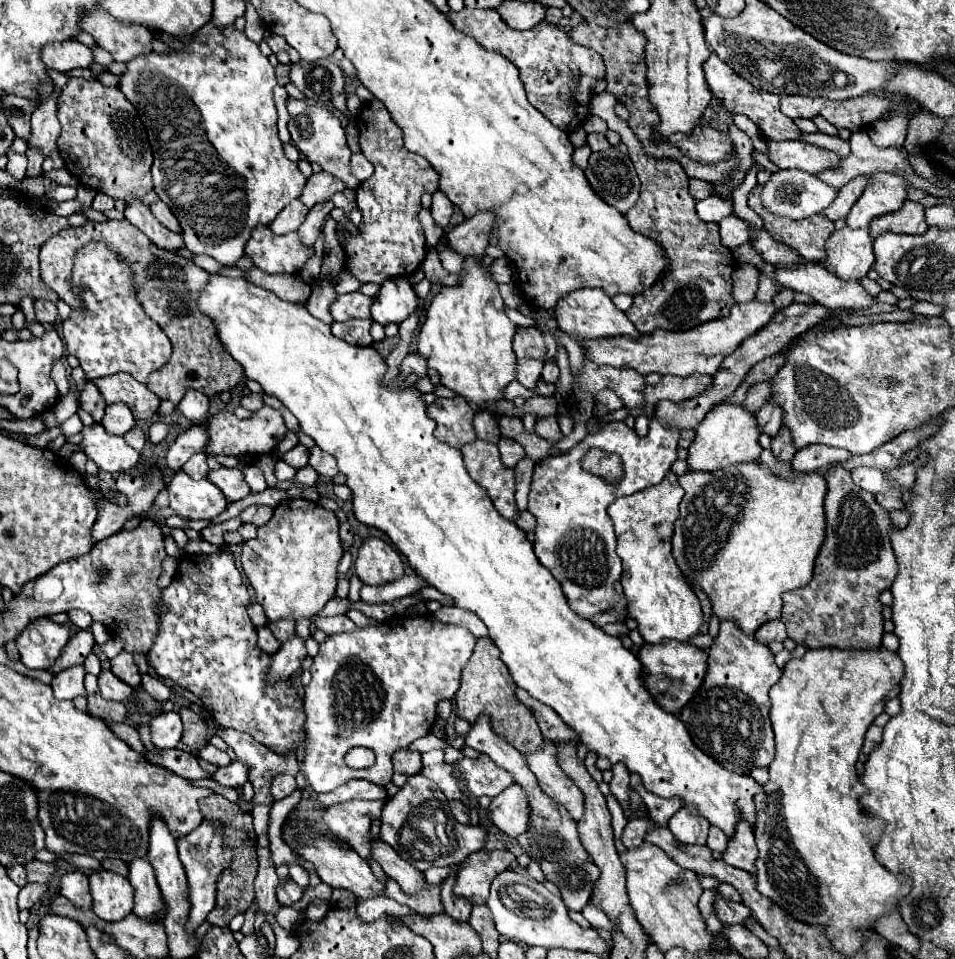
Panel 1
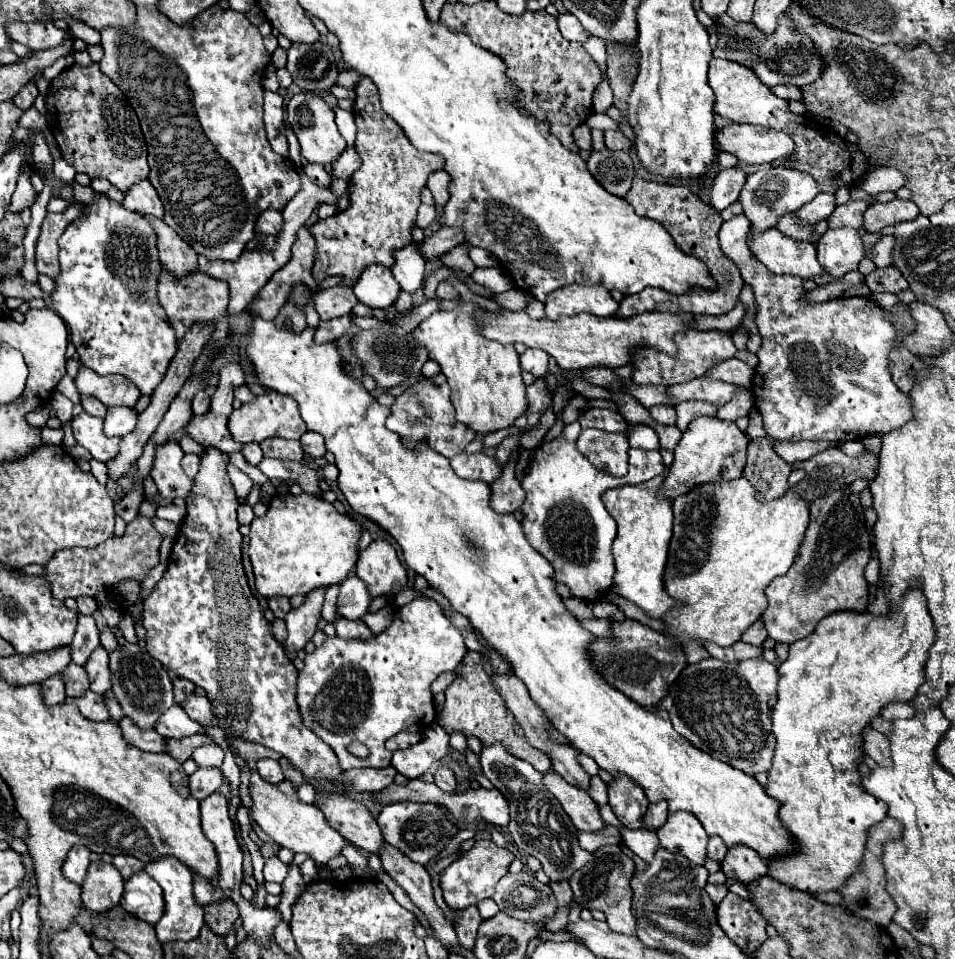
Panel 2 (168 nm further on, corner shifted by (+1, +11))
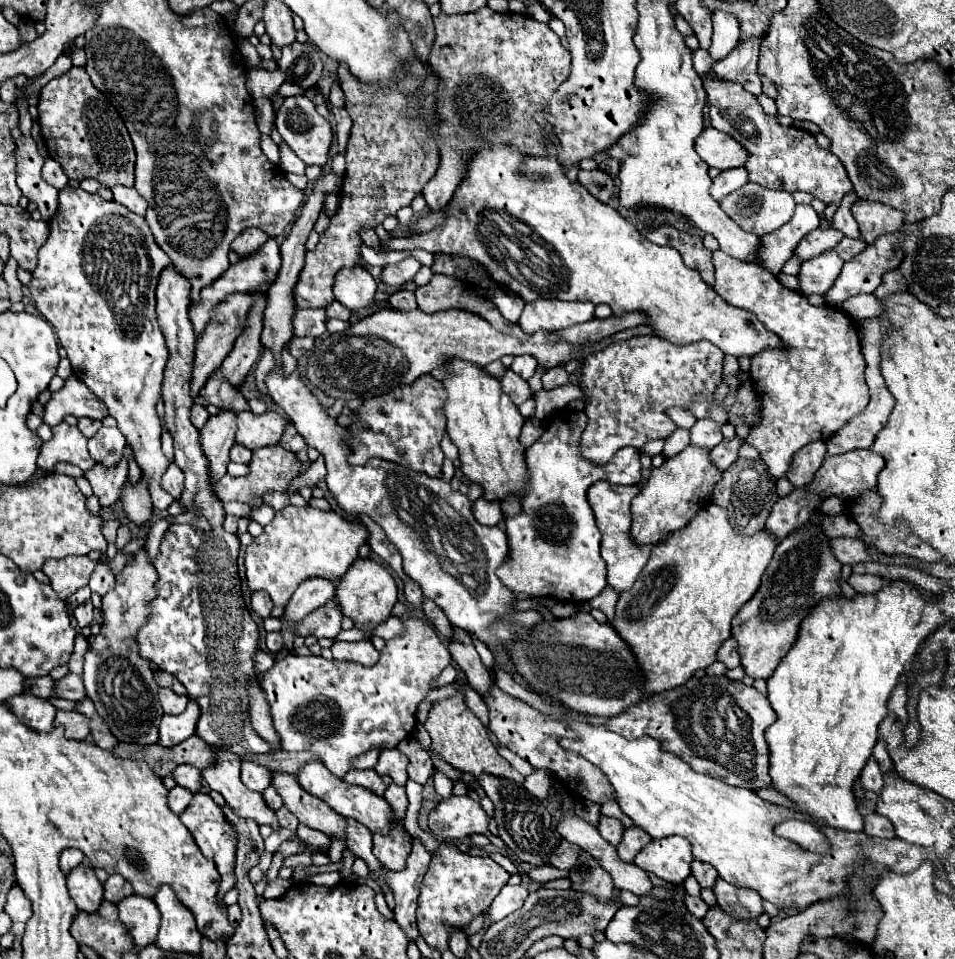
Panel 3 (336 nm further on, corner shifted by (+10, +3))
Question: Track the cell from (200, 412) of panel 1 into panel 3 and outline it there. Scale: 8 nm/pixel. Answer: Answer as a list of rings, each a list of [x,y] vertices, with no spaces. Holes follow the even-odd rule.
[[[198,403],[192,405],[192,423],[194,423],[196,429],[202,429],[202,427],[206,425],[208,417],[210,417],[210,415],[208,415],[206,407],[202,407],[202,405],[198,405]]]

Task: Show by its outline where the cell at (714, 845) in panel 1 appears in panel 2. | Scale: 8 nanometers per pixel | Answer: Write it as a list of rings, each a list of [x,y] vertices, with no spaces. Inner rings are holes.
[[[709,837],[709,845],[707,845],[707,857],[721,863],[723,857],[727,853],[727,847],[723,845],[723,841],[719,837]]]

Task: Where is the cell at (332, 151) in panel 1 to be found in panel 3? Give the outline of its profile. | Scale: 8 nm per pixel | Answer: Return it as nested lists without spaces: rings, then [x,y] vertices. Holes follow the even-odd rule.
[[[298,95],[298,97],[286,97],[282,107],[278,109],[276,113],[276,129],[278,133],[282,135],[284,143],[306,163],[306,165],[324,165],[328,159],[330,159],[330,145],[334,141],[334,135],[332,135],[332,129],[330,129],[330,123],[320,117],[314,109],[314,103],[304,97],[304,95]]]

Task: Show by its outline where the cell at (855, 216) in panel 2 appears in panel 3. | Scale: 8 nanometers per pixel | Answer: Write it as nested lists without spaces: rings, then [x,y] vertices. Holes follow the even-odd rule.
[[[818,227],[818,229],[810,231],[798,243],[798,247],[794,249],[794,255],[798,255],[802,261],[806,261],[810,257],[816,257],[818,253],[824,253],[826,249],[834,249],[840,239],[842,239],[842,231],[838,231],[834,227],[828,227],[828,229]]]

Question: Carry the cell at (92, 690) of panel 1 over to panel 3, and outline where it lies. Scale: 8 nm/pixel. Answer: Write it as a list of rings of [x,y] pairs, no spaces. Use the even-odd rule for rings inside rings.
[[[58,711],[56,725],[64,725],[66,737],[86,739],[90,735],[90,719],[78,711]]]

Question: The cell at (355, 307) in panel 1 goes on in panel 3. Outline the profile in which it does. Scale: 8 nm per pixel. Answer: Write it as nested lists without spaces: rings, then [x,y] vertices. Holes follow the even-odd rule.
[[[298,309],[294,315],[296,337],[320,337],[326,333],[326,309]]]

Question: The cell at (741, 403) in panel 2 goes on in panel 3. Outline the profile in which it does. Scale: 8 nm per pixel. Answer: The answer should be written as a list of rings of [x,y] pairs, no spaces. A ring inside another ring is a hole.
[[[702,419],[696,421],[694,427],[690,429],[690,443],[698,445],[698,447],[706,447],[712,449],[722,441],[722,425],[718,425],[712,419]]]

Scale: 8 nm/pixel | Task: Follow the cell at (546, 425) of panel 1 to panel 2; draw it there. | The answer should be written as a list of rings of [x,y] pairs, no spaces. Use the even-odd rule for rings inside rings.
[[[535,379],[535,383],[527,385],[527,399],[529,399],[529,411],[541,411],[545,413],[551,403],[551,393],[547,389],[545,379]]]

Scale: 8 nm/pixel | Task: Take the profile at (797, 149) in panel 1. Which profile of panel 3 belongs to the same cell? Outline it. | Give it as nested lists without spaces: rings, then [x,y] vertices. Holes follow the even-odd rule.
[[[706,127],[696,137],[694,149],[710,167],[716,167],[722,171],[744,167],[744,163],[750,157],[750,153],[738,141],[734,141],[734,137],[714,127]]]

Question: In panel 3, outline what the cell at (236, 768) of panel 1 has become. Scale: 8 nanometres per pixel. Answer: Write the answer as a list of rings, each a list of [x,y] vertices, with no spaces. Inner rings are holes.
[[[176,785],[176,787],[170,789],[170,793],[168,793],[168,805],[170,805],[170,809],[172,809],[176,815],[180,815],[180,813],[188,807],[188,803],[192,801],[192,797],[194,797],[194,793],[192,793],[190,789]]]

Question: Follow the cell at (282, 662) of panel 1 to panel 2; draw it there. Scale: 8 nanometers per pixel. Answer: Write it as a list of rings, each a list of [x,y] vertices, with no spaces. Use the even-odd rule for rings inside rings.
[[[313,589],[313,593],[305,595],[305,601],[297,607],[291,609],[285,617],[289,637],[285,641],[285,647],[289,651],[299,651],[305,647],[305,643],[315,635],[317,623],[321,619],[321,607],[325,601],[325,591],[327,589]]]

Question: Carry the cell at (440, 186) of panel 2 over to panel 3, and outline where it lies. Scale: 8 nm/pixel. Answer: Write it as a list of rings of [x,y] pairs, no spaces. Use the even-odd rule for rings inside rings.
[[[490,7],[466,13],[466,15],[444,15],[434,17],[436,41],[432,45],[428,63],[442,73],[442,117],[452,121],[446,125],[446,145],[440,149],[438,173],[424,185],[422,195],[430,211],[438,211],[448,205],[466,169],[466,157],[476,147],[492,143],[510,143],[518,151],[528,155],[558,157],[558,137],[544,117],[548,97],[570,77],[570,53],[562,41],[554,35],[548,23],[538,23],[528,15],[518,13],[496,13]]]

